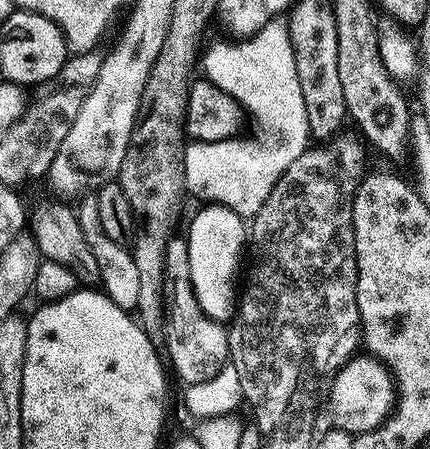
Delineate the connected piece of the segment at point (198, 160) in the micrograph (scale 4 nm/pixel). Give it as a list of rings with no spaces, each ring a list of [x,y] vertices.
[[[274,18],[263,28],[252,33],[246,38],[235,38],[235,41],[230,44],[227,40],[219,40],[216,44],[211,44],[207,48],[207,53],[202,53],[201,56],[201,72],[202,75],[213,86],[220,88],[227,96],[231,96],[239,105],[244,113],[251,115],[251,120],[255,123],[255,133],[252,136],[243,136],[244,134],[236,135],[234,138],[227,140],[209,140],[206,142],[191,142],[183,149],[183,182],[188,193],[191,192],[197,199],[203,200],[199,202],[206,202],[207,204],[220,204],[229,210],[233,210],[238,216],[244,218],[253,218],[261,210],[261,206],[265,206],[265,198],[269,198],[269,194],[273,190],[273,186],[277,186],[277,182],[289,170],[289,166],[293,166],[293,162],[297,158],[301,158],[301,154],[307,151],[309,147],[309,121],[306,117],[307,93],[305,85],[301,82],[301,78],[297,76],[297,62],[295,61],[295,54],[293,52],[293,42],[291,41],[290,30],[287,29],[286,23],[282,19]]]

